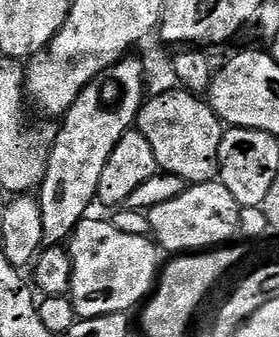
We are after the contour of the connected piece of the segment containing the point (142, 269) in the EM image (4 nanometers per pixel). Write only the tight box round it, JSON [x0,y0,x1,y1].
[68,219,160,320]

